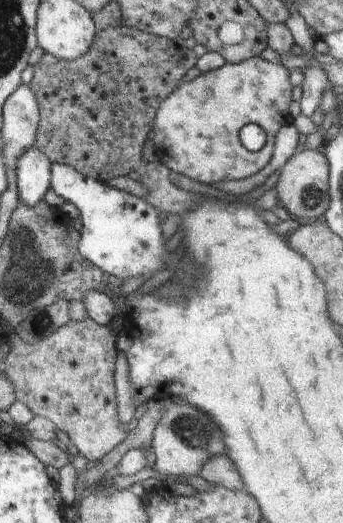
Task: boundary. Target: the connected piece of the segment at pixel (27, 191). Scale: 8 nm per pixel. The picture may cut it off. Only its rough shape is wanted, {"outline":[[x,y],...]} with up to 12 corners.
{"outline":[[34,145],[18,159],[18,194],[33,208],[50,189],[52,162]]}

